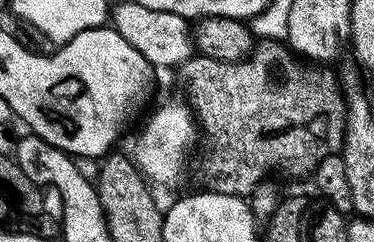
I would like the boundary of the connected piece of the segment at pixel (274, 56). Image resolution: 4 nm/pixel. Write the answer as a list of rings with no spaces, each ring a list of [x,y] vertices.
[[[258,42],[251,56],[238,63],[215,60],[197,53],[181,64],[179,74],[183,82],[189,83],[187,102],[200,130],[209,134],[205,179],[209,182],[210,192],[252,196],[253,190],[266,182],[276,167],[286,167],[305,177],[312,176],[323,157],[340,152],[345,145],[345,93],[338,76],[334,72],[332,75],[329,69],[302,65],[284,42]]]

